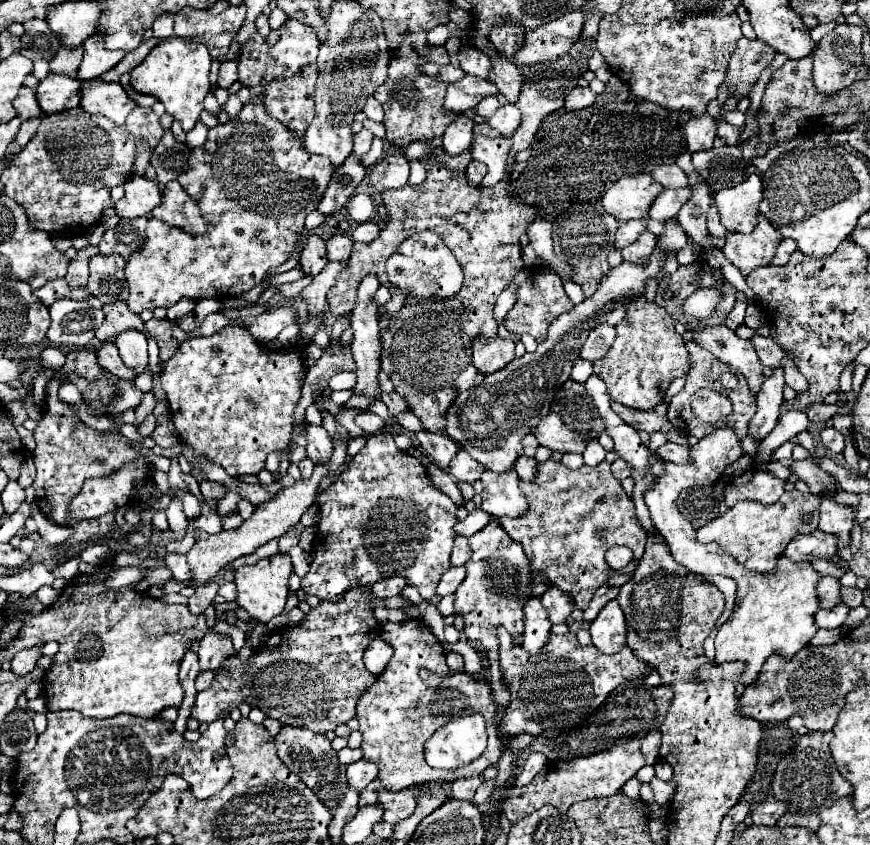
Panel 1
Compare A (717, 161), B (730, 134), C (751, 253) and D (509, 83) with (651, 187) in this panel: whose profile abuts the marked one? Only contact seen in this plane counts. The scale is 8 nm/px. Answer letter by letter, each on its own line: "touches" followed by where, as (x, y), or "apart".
A: apart
B: apart
C: apart
D: apart

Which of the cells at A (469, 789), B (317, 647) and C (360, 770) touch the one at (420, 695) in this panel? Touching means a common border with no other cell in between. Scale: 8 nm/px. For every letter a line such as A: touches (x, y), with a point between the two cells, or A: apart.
A: touches (466, 777)
B: touches (361, 695)
C: touches (374, 763)

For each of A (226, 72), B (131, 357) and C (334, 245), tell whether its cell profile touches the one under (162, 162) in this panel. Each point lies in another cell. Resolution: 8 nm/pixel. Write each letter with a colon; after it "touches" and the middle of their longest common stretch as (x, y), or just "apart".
A: apart
B: apart
C: apart

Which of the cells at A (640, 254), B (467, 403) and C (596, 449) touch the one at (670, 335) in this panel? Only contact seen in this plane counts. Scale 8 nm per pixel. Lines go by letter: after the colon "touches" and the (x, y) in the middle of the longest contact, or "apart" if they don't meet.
A: apart
B: touches (625, 308)
C: apart

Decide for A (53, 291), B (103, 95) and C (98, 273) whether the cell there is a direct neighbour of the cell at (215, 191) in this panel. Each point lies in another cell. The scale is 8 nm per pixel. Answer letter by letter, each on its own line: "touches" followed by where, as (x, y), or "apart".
A: apart
B: apart
C: touches (125, 280)

